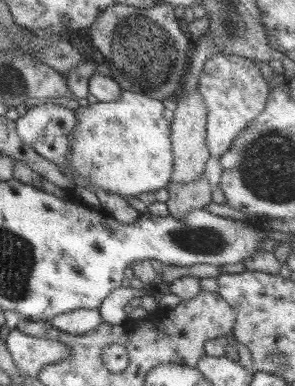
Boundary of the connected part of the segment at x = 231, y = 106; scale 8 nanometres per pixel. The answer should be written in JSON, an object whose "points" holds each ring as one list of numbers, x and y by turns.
{"points":[[215,54,206,60,198,90,207,110,205,143,214,157,222,156,232,146,238,133,264,110,266,99,270,96,270,87,262,77,260,64,235,54]]}

